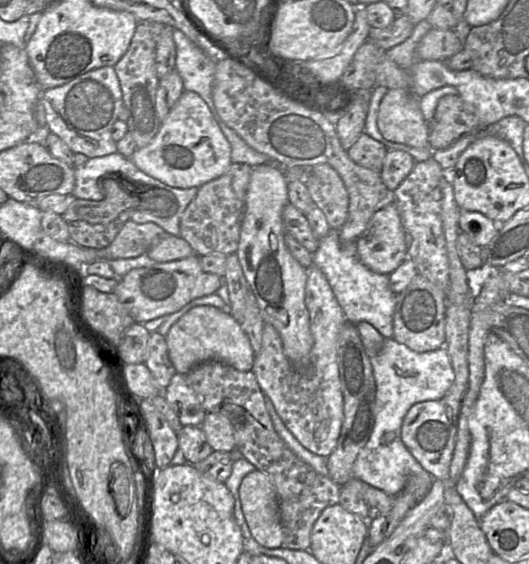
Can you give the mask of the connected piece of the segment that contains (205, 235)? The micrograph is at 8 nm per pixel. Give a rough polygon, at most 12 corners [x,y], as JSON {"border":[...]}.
{"border":[[252,167],[199,187],[180,237],[199,257],[237,251]]}

